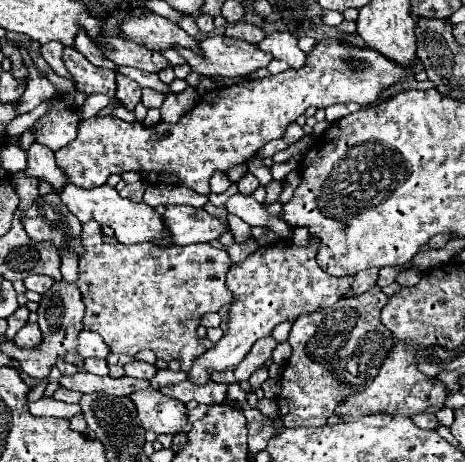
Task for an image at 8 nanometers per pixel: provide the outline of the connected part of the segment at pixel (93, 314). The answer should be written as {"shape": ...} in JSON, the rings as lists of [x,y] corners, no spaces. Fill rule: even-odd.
{"shape":[[[93,221],[81,225],[81,245],[83,245],[83,255],[81,255],[81,259],[79,259],[79,281],[77,281],[77,285],[79,285],[81,293],[83,293],[83,303],[85,303],[85,319],[83,319],[85,329],[99,333],[99,335],[105,339],[105,343],[111,347],[113,353],[135,355],[135,353],[139,353],[141,349],[151,349],[151,351],[157,355],[157,359],[163,359],[163,361],[167,361],[167,363],[173,361],[173,359],[177,359],[177,361],[181,363],[181,371],[189,373],[191,367],[193,367],[193,361],[207,351],[207,349],[201,345],[201,337],[197,335],[197,327],[201,325],[201,317],[203,317],[205,313],[215,313],[215,311],[219,311],[223,305],[231,303],[231,299],[233,299],[233,297],[231,297],[231,291],[225,287],[225,275],[227,275],[229,265],[231,265],[229,255],[227,255],[223,249],[211,247],[209,243],[207,243],[207,245],[201,243],[201,245],[187,245],[187,247],[169,247],[169,251],[161,251],[161,247],[143,245],[143,243],[125,247],[125,245],[119,243],[115,237],[107,237],[107,235],[101,231],[101,225],[99,225],[99,223],[93,223]]]}

